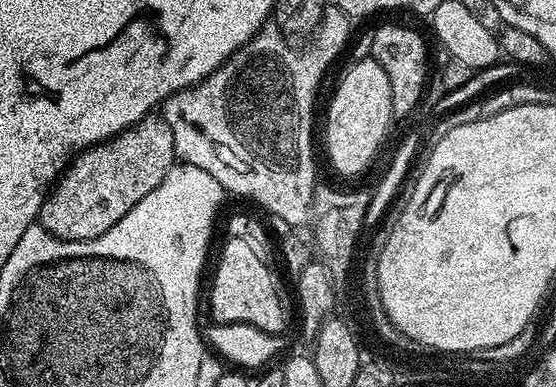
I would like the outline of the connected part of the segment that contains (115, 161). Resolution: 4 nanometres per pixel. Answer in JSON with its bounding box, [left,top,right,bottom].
[38,114,176,241]

